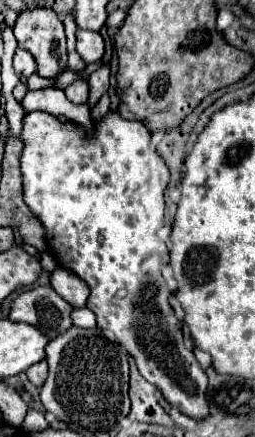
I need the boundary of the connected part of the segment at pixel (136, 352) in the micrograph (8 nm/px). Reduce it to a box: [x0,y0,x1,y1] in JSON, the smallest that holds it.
[21,111,209,419]

